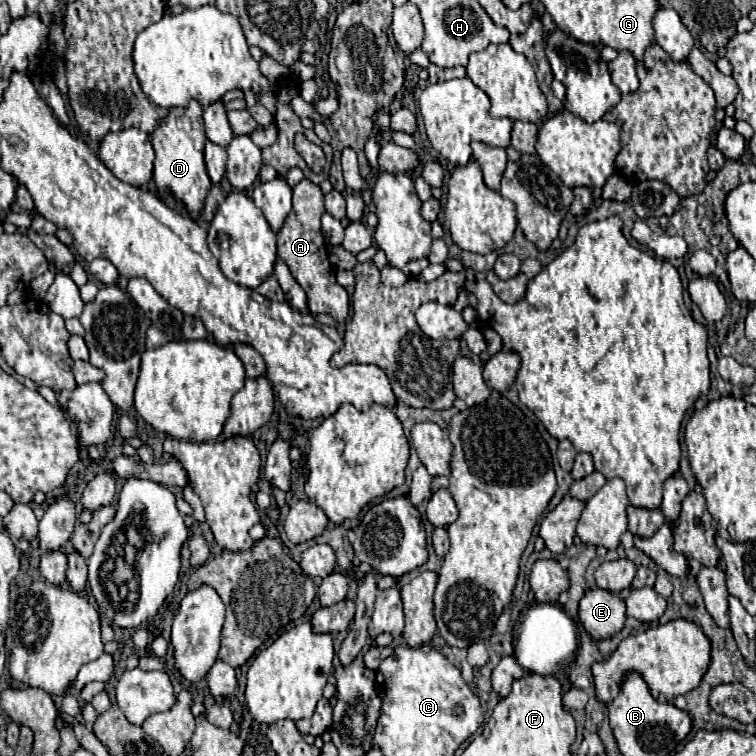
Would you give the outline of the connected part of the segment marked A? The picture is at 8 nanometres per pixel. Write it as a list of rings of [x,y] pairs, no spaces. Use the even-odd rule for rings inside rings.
[[[301,180],[293,186],[293,210],[289,212],[283,228],[277,232],[277,254],[289,266],[293,278],[307,294],[307,304],[311,314],[329,314],[337,322],[343,322],[349,314],[349,294],[343,286],[337,284],[333,266],[329,264],[327,244],[321,232],[321,216],[323,216],[323,192],[317,184],[309,180]]]

